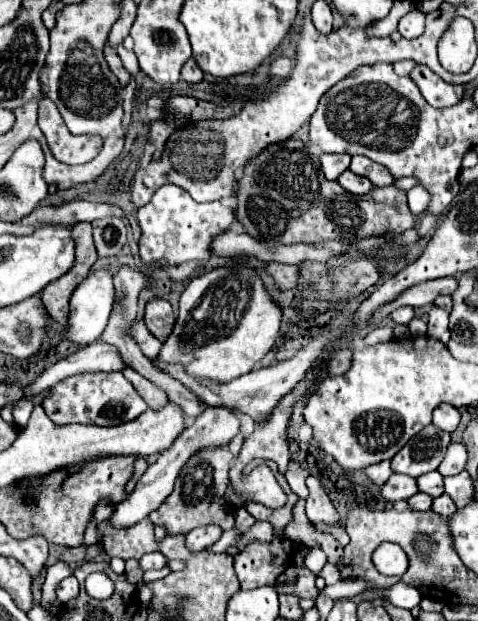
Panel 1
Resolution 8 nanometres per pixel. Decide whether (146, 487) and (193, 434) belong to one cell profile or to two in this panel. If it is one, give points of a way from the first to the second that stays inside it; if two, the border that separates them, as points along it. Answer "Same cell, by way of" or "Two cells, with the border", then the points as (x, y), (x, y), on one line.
Same cell, by way of (171, 475), (195, 435)

